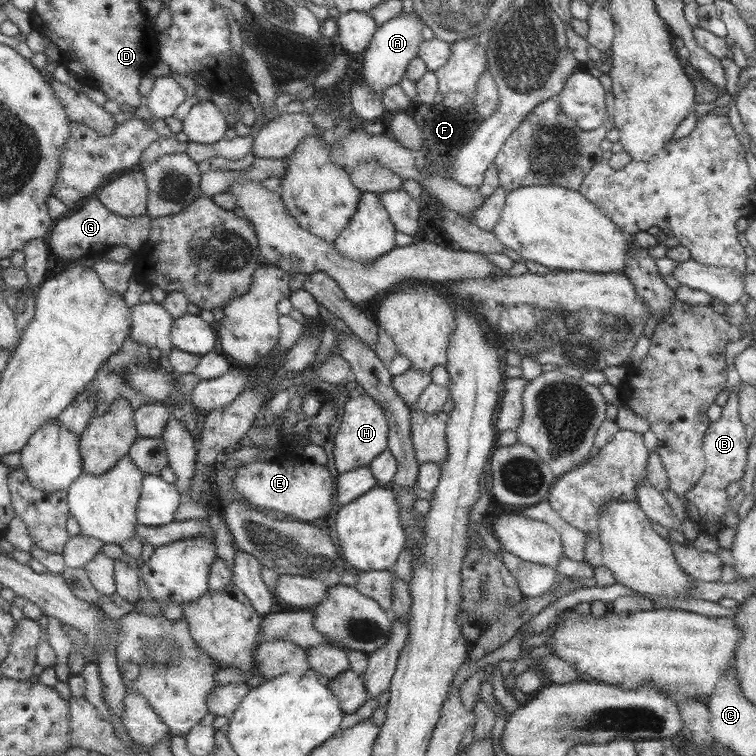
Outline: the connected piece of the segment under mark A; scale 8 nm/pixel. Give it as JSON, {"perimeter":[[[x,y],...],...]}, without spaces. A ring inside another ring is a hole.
{"perimeter":[[[402,14],[391,18],[389,22],[378,26],[369,46],[363,52],[363,62],[359,82],[367,85],[373,92],[380,94],[388,86],[399,84],[406,75],[406,69],[411,60],[418,56],[419,45],[424,39],[421,37],[422,20],[415,14]]]}

